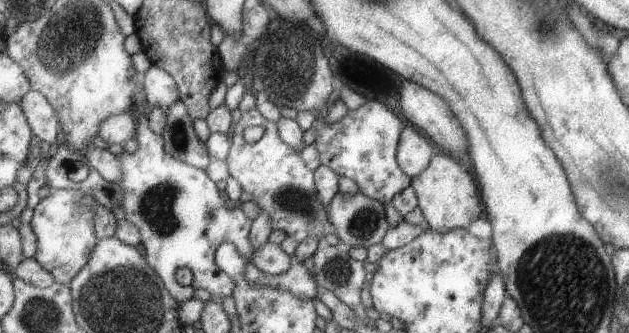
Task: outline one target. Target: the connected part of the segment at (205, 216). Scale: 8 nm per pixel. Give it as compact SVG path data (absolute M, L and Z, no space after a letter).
M137 112L134 118L132 139L136 142L136 149L132 155L123 151L122 155L118 156L120 171L122 171L118 187L122 189L120 205L124 210L124 219L138 229L148 267L156 273L166 291L168 291L168 283L174 283L175 272L184 267L192 273L193 289L204 289L208 291L210 297L218 296L224 299L230 296L234 285L228 275L216 266L214 255L222 243L228 242L235 246L241 257L249 261L253 253L248 241L251 220L239 208L226 209L225 196L218 191L215 183L208 179L204 170L172 159L164 151L163 140L156 133L152 133L147 118L142 113Z

